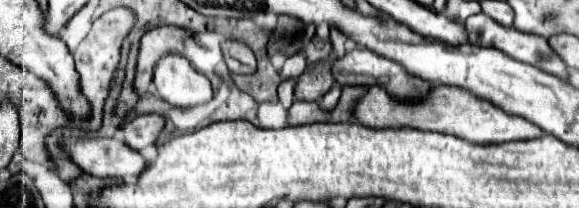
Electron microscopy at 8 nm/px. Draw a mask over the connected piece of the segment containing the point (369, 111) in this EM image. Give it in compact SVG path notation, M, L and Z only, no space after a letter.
M374 85L358 101L356 117L360 119L362 125L368 125L368 127L416 127L424 131L444 131L480 145L542 137L542 129L530 123L528 119L510 115L500 107L492 105L488 99L476 97L474 93L454 85L436 85L432 99L428 99L428 103L416 103L416 107L412 107L412 103L392 103L392 99L384 95L384 89Z

